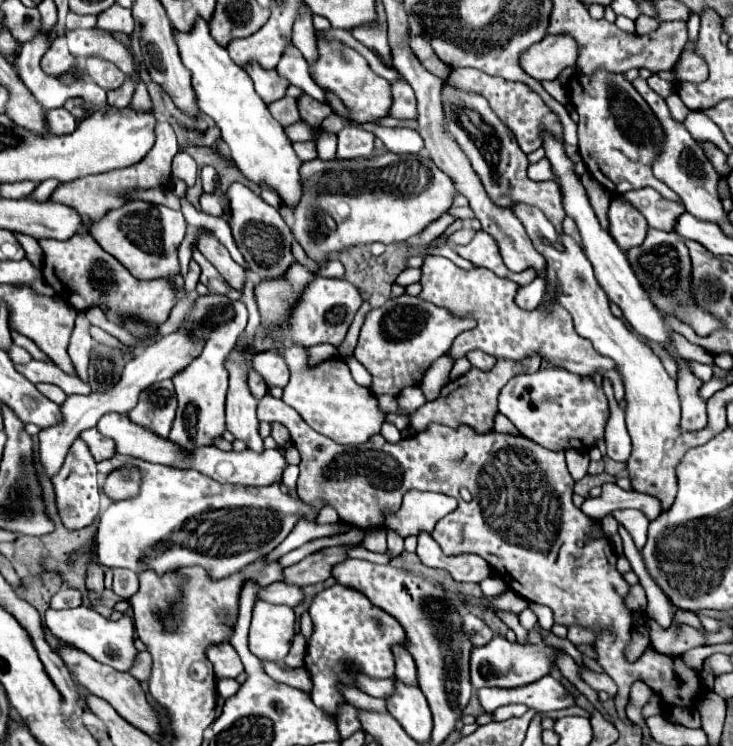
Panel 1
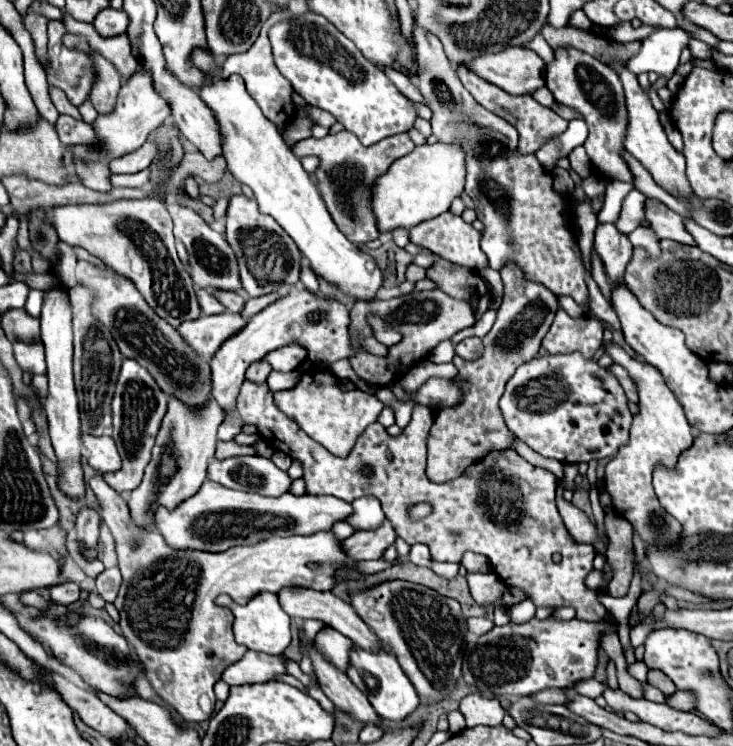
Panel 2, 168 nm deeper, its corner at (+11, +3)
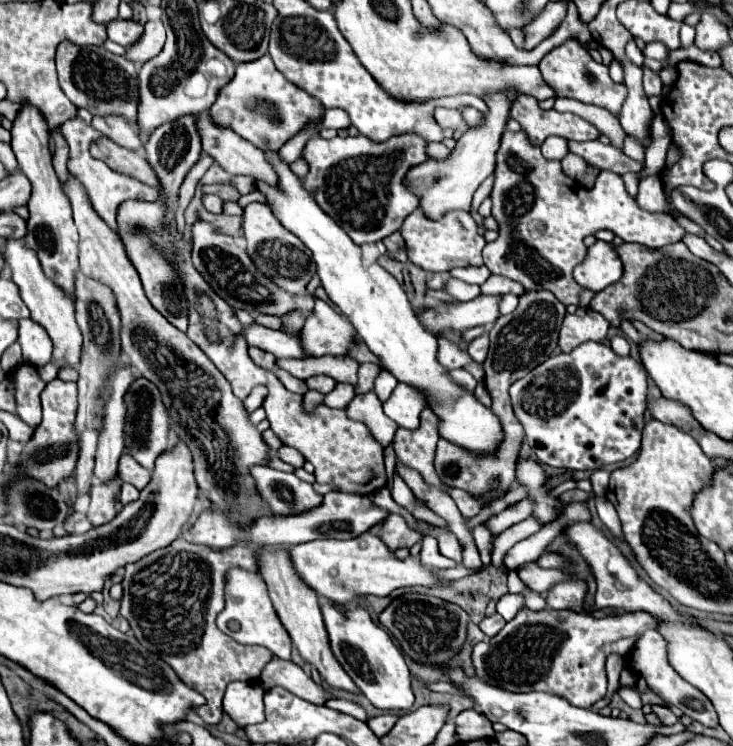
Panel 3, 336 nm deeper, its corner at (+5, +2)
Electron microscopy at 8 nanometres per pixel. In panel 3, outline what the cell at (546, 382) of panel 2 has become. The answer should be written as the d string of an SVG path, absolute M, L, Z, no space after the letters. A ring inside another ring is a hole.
M582 343L570 353L550 355L542 365L510 387L514 413L524 425L528 445L534 449L540 463L558 469L602 469L612 463L628 461L640 449L644 411L648 397L648 375L642 361L618 357L604 343Z

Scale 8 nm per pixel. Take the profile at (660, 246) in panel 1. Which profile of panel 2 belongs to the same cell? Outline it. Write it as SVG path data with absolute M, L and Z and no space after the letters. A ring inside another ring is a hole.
M638 226L634 232L628 234L628 238L636 248L644 248L650 260L656 260L656 256L660 256L660 240L656 232L652 232L652 228Z

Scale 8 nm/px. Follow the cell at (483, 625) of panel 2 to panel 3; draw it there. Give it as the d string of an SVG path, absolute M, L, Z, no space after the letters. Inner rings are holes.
M494 613L492 617L486 617L482 623L480 623L480 629L488 635L488 637L494 637L502 627L506 625L506 621L502 619L502 615L498 615L498 613Z

